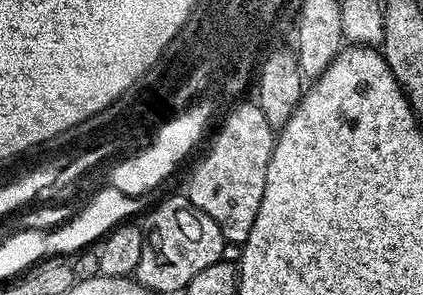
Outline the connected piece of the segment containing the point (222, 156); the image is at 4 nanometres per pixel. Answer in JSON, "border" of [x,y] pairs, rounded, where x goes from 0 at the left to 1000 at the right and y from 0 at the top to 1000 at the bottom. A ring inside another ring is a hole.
{"border":[[[608,346],[572,349],[525,417],[496,515],[468,553],[468,569],[449,593],[449,647],[444,671],[463,708],[492,722],[511,763],[520,763],[520,790],[537,827],[570,831],[586,817],[586,790],[596,790],[596,759],[605,749],[605,722],[615,722],[615,681],[624,681],[624,614],[634,600],[634,546],[648,515],[652,444],[638,431],[624,383]]]}

